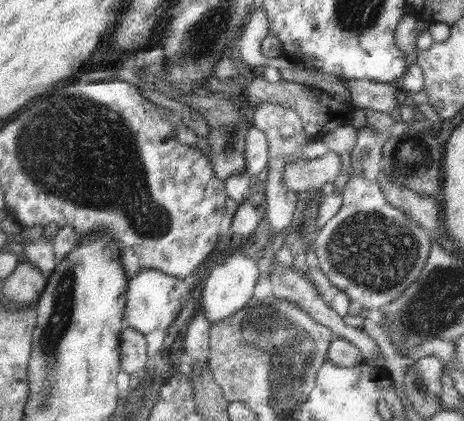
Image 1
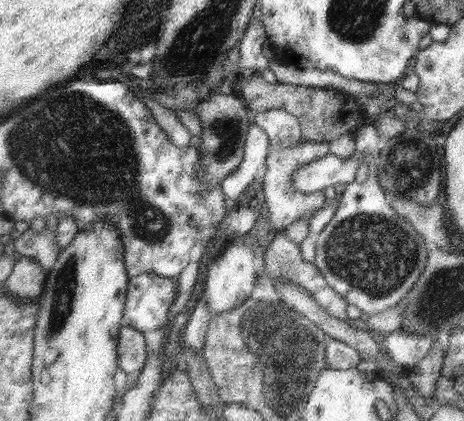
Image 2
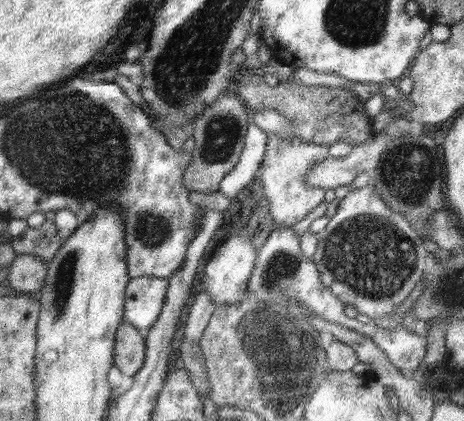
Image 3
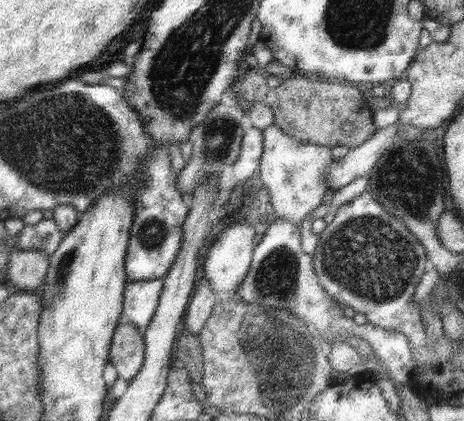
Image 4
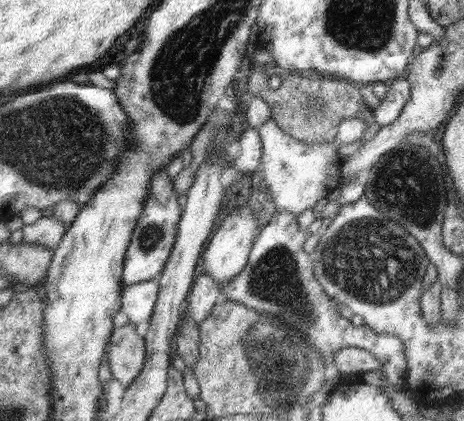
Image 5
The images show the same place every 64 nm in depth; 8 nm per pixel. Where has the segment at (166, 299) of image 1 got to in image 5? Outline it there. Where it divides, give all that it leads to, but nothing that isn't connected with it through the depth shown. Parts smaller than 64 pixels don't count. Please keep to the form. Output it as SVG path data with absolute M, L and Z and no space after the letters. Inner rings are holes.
M159 278L139 282L121 290L121 300L119 300L121 308L113 318L113 326L121 328L125 324L131 324L135 334L145 338L151 326L151 314L155 308L157 292L159 292Z

